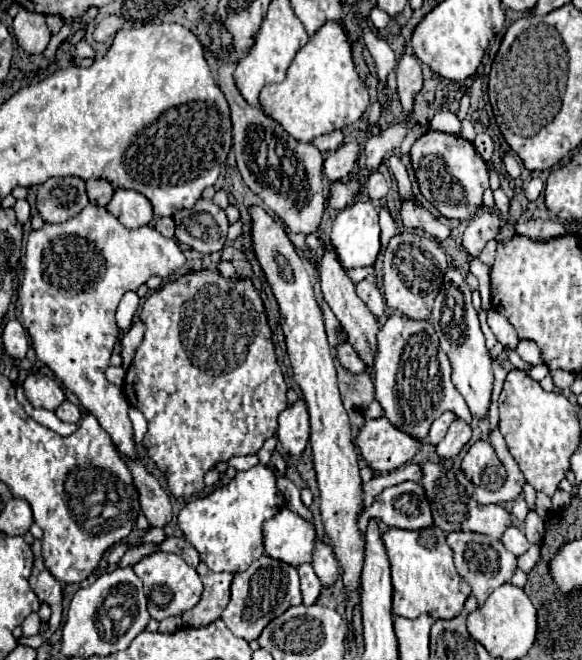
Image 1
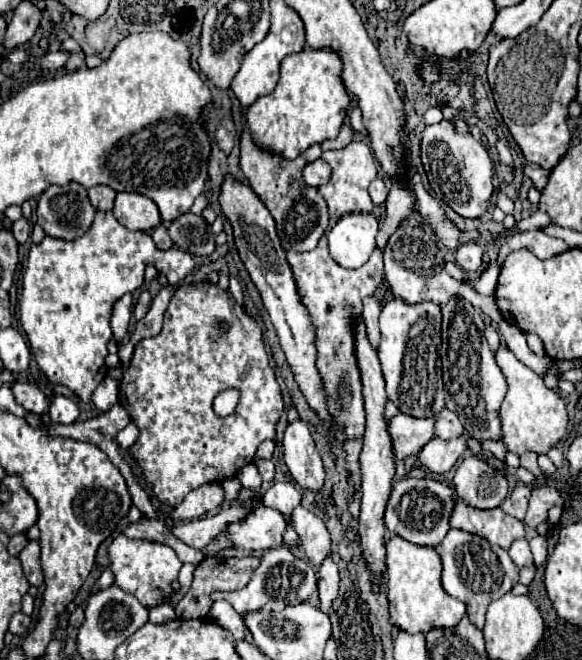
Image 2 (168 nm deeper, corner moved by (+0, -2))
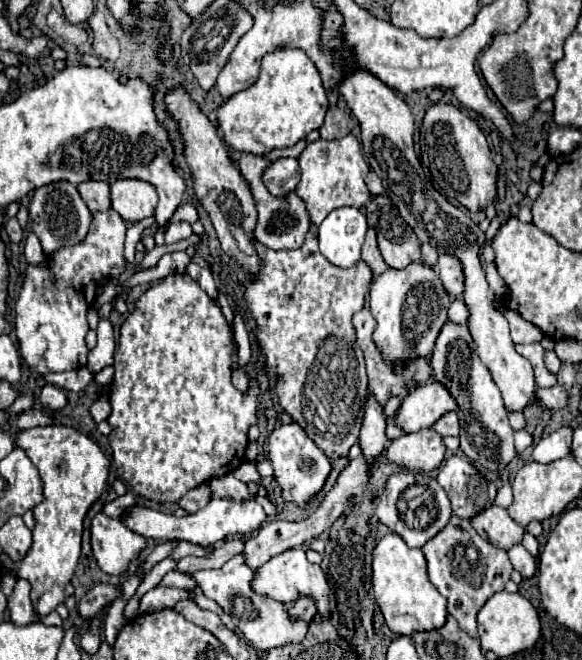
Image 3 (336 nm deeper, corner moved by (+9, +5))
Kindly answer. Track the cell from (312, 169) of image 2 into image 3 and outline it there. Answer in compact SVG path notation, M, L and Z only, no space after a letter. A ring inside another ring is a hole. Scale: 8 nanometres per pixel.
M277 159L263 175L267 189L273 195L287 195L289 191L295 191L299 179L301 179L301 169L297 159Z

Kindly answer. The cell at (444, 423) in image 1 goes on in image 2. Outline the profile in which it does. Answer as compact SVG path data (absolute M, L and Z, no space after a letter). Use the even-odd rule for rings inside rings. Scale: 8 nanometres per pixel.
M442 410L438 416L436 416L436 436L438 438L444 438L444 440L450 440L450 438L458 438L464 434L464 428L458 420L458 416L450 410Z

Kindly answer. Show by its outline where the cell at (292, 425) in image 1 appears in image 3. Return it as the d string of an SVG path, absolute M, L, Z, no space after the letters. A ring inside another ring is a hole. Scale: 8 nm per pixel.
M287 423L277 427L269 439L269 461L275 469L275 481L283 487L283 491L287 495L283 495L285 501L293 503L293 505L305 505L325 483L331 465L329 459L325 457L325 453L305 435L303 427L297 427L297 423Z

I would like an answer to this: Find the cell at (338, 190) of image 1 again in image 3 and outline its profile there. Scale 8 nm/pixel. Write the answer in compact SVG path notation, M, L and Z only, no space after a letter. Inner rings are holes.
M347 135L335 141L317 139L315 143L309 143L299 157L299 167L301 167L301 181L295 191L307 203L307 211L315 227L333 209L363 207L371 199L371 193L365 187L365 175L369 173L369 165L363 159L363 149L361 143L355 139L355 135ZM323 151L327 151L327 155L323 155Z

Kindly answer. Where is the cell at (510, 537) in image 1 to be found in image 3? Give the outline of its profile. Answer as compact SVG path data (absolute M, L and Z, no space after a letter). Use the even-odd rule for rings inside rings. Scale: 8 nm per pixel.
M521 543L513 545L507 553L509 553L509 559L511 559L513 567L515 567L523 577L531 577L531 575L535 573L537 563L535 563L535 559L533 559L525 549L523 549Z

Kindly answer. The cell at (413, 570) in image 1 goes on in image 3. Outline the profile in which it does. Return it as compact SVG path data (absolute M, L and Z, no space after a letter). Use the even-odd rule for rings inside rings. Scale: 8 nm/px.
M387 533L373 551L373 591L387 627L397 635L437 629L447 619L447 599L429 581L423 551L409 547L397 533Z

